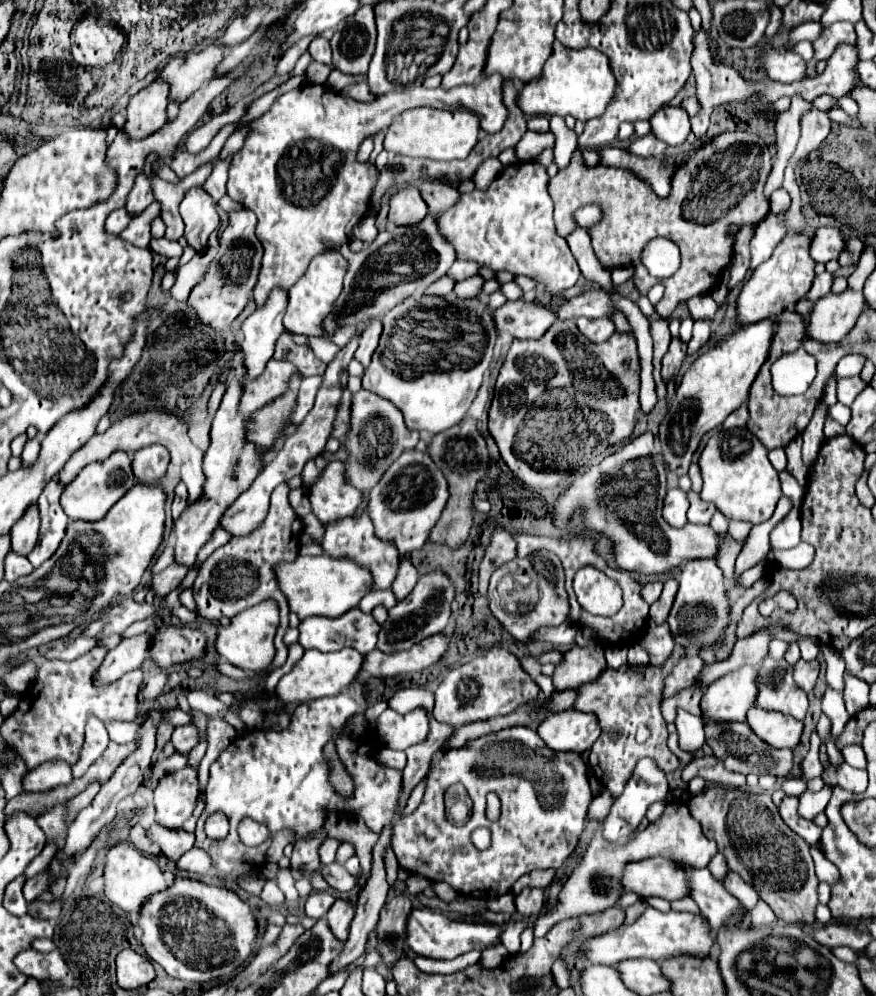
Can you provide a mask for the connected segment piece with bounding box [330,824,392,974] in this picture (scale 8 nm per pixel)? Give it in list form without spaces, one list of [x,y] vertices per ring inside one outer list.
[[[392,824],[382,832],[382,836],[378,838],[374,850],[372,850],[372,868],[370,868],[370,876],[358,896],[358,904],[356,904],[356,916],[352,920],[352,926],[350,926],[350,934],[348,934],[348,940],[346,940],[346,946],[342,950],[342,954],[334,960],[334,966],[330,968],[334,974],[342,972],[348,964],[352,964],[362,952],[364,952],[364,944],[368,940],[368,934],[376,928],[378,924],[378,912],[382,910],[384,902],[386,902],[386,894],[388,894],[388,882],[386,882],[386,868],[384,868],[384,854],[386,854],[386,848],[390,848],[390,842],[392,842]]]

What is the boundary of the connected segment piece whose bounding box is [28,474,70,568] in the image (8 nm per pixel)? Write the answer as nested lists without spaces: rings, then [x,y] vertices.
[[[58,474],[54,476],[54,480],[50,480],[46,484],[46,490],[40,494],[38,498],[38,506],[40,506],[40,516],[42,516],[42,526],[40,526],[40,538],[38,538],[38,546],[28,554],[28,560],[34,568],[38,568],[42,562],[46,562],[60,546],[66,526],[68,526],[68,516],[60,510],[60,480]]]

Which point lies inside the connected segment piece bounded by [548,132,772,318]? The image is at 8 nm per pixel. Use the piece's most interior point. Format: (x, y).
(710, 193)

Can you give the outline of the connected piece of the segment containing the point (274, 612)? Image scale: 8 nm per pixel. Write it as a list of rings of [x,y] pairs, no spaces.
[[[264,600],[248,610],[242,610],[240,614],[236,614],[232,618],[232,624],[226,628],[220,628],[218,632],[218,640],[216,640],[216,650],[222,658],[226,658],[228,662],[232,662],[234,666],[242,668],[242,670],[252,670],[252,672],[262,672],[266,670],[274,656],[276,656],[276,648],[274,648],[274,636],[276,636],[276,628],[280,622],[280,610],[278,604],[272,600]]]

